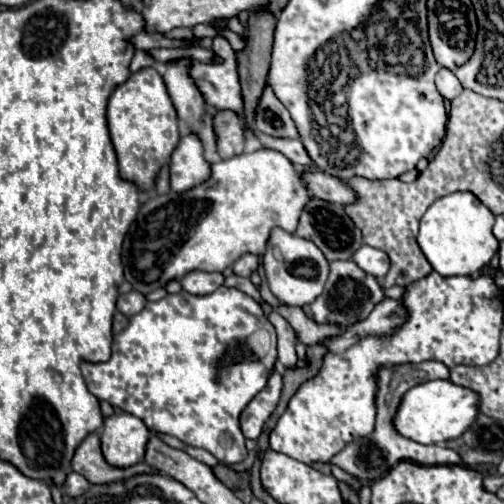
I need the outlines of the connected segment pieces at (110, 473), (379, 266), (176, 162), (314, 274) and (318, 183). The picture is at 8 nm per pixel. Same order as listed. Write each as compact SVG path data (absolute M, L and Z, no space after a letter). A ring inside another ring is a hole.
M98 432L88 434L82 440L82 444L76 448L76 452L72 456L72 470L82 474L92 484L108 484L108 482L130 478L134 474L154 472L146 464L136 464L132 468L126 468L126 470L106 464L104 456L102 456L102 450L100 450L100 436L98 436Z
M360 246L360 250L356 250L356 254L352 256L352 260L366 272L366 274L372 274L374 278L382 278L388 268L390 268L390 262L388 262L388 254L384 254L382 250L378 248L372 248L372 246Z
M196 134L184 136L170 156L170 186L174 192L190 190L208 178L210 164L204 160L202 142Z
M282 228L272 230L266 252L262 254L262 266L270 292L288 306L306 306L314 302L322 294L328 278L328 260L322 250L312 240L300 238Z
M310 168L306 172L300 174L304 186L308 188L312 198L320 198L326 202L336 202L340 206L346 206L350 202L354 202L354 192L346 186L344 180L338 180L318 168ZM314 170L314 172L312 172Z

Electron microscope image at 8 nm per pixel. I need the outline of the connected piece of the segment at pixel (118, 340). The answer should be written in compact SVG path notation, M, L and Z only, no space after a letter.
M220 286L218 290L214 290L212 294L206 296L194 296L188 292L178 292L178 294L166 294L162 300L158 302L146 302L144 310L140 314L134 314L128 318L128 326L114 334L112 340L112 356L106 362L100 364L92 364L92 362L82 362L82 376L86 380L88 390L98 398L98 400L106 400L110 402L114 408L122 408L124 412L140 418L148 430L154 432L164 432L170 436L176 436L180 442L194 446L194 448L204 448L208 450L212 456L216 456L218 462L222 464L236 464L236 460L244 460L246 458L246 438L240 430L240 412L246 408L246 404L266 386L268 376L272 374L276 362L276 330L270 324L270 320L264 316L260 304L256 300L252 300L248 294L236 290L236 288L228 288L228 286Z

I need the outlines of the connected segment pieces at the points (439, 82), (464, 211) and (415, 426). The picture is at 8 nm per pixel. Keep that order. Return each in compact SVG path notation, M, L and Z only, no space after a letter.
M440 68L438 74L436 74L436 88L438 92L446 98L446 100L452 100L456 98L464 88L460 84L460 80L454 76L454 72L450 72L448 68Z
M452 192L438 198L422 216L418 244L440 276L468 276L488 266L498 250L492 226L494 214L472 192Z
M450 380L424 382L404 394L394 416L394 426L402 436L412 438L420 444L440 444L458 438L460 434L464 434L464 430L468 430L468 426L472 426L478 414L478 402L480 396L474 390L456 386Z

